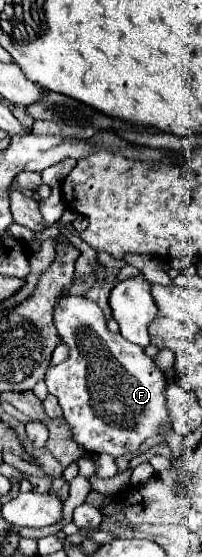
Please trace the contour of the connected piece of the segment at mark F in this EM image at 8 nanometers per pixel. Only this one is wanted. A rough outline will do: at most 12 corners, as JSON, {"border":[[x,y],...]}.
{"border":[[85,296],[49,368],[73,440],[141,454],[171,424],[163,372]]}

